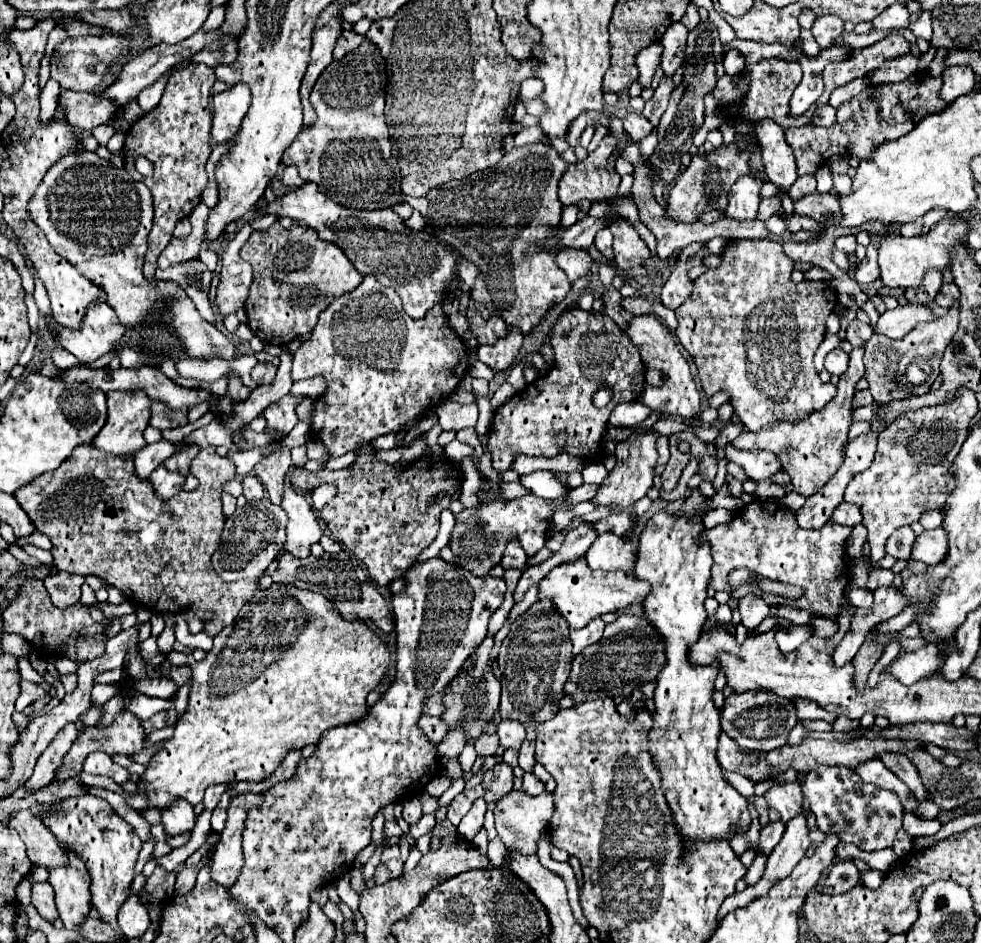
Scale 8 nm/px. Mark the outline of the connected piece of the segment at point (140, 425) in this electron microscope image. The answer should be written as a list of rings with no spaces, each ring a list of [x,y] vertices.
[[[109,391],[107,393],[107,423],[93,439],[93,447],[113,455],[133,455],[135,451],[143,449],[147,441],[143,439],[143,431],[149,425],[149,405],[151,399],[139,391]]]

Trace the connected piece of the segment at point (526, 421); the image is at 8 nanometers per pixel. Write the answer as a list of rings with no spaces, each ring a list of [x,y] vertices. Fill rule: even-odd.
[[[579,307],[566,310],[559,316],[551,336],[551,347],[555,351],[551,371],[529,383],[495,411],[489,447],[492,466],[498,473],[511,469],[517,455],[555,457],[567,451],[589,463],[601,461],[605,457],[603,437],[609,413],[617,403],[639,399],[645,389],[645,365],[639,349],[631,343],[627,333],[603,313],[583,311]],[[601,385],[607,385],[613,391],[613,397],[607,407],[597,409],[593,395]],[[559,431],[567,433],[563,447],[555,443],[555,433]]]

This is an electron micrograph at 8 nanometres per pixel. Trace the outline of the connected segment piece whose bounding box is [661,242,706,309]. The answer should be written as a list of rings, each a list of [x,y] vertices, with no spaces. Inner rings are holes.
[[[693,242],[681,250],[677,267],[675,267],[675,271],[671,273],[671,277],[667,279],[667,283],[663,285],[663,291],[661,291],[661,303],[667,309],[677,309],[691,295],[693,283],[687,277],[686,260],[691,252],[698,252],[705,244],[706,242]]]

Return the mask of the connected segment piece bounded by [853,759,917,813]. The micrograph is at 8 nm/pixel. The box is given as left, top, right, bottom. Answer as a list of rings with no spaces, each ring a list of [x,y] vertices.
[[[871,759],[871,761],[865,761],[865,763],[857,765],[853,771],[855,771],[865,783],[877,785],[877,787],[882,789],[897,791],[897,793],[899,793],[899,799],[903,801],[903,809],[915,813],[915,805],[917,805],[917,803],[915,803],[915,799],[909,797],[909,795],[911,795],[909,789],[903,785],[903,781],[883,765],[883,761]]]

